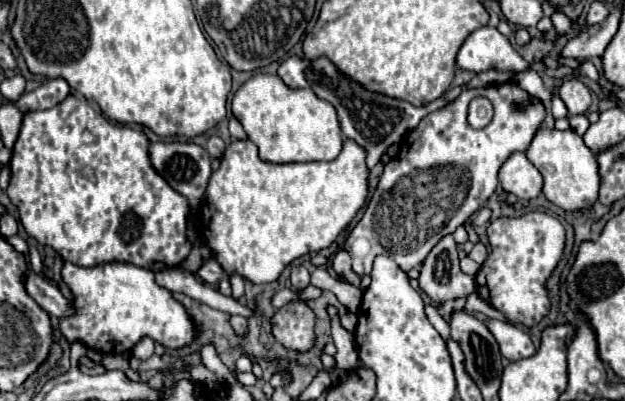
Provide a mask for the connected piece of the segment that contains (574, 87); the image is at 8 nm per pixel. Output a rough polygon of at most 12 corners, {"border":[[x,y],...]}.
{"border":[[579,79],[561,85],[569,115],[587,113],[591,93]]}

